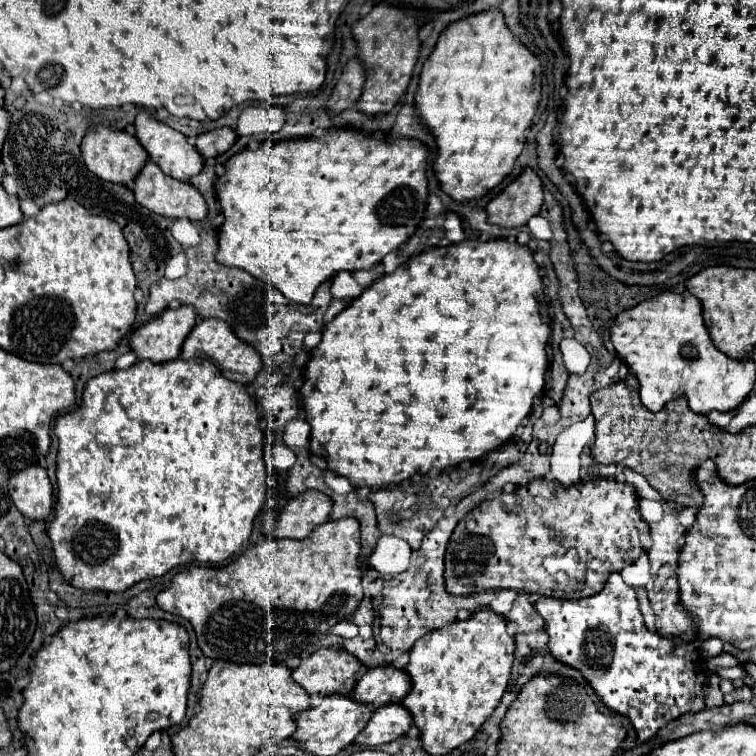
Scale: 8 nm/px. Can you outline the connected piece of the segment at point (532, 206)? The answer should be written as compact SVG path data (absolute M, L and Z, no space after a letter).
M526 167L506 189L502 189L486 205L488 221L500 227L520 227L526 225L542 207L542 181Z

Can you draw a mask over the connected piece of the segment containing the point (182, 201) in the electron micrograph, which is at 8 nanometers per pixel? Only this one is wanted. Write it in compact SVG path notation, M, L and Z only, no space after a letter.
M148 161L144 165L144 169L142 169L142 173L136 177L134 195L136 195L136 201L142 207L150 209L152 213L164 215L164 217L172 217L172 219L186 217L190 221L202 221L208 215L206 201L204 201L204 197L200 195L200 191L192 183L174 181L172 177L166 177L166 173L162 173L162 169L158 169L158 165L154 165L152 161Z

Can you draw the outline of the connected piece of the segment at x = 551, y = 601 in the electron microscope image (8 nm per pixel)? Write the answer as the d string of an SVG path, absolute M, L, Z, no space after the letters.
M612 573L602 593L582 601L540 597L536 611L546 621L550 653L584 673L604 705L628 715L638 733L638 743L652 739L668 721L684 713L704 709L704 685L708 681L706 661L694 643L662 639L646 629L638 599L620 573Z

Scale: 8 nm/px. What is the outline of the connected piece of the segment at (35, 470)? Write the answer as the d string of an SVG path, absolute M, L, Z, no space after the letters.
M40 465L14 473L10 477L8 491L18 511L30 521L44 521L54 509L54 487L46 475L46 469Z

